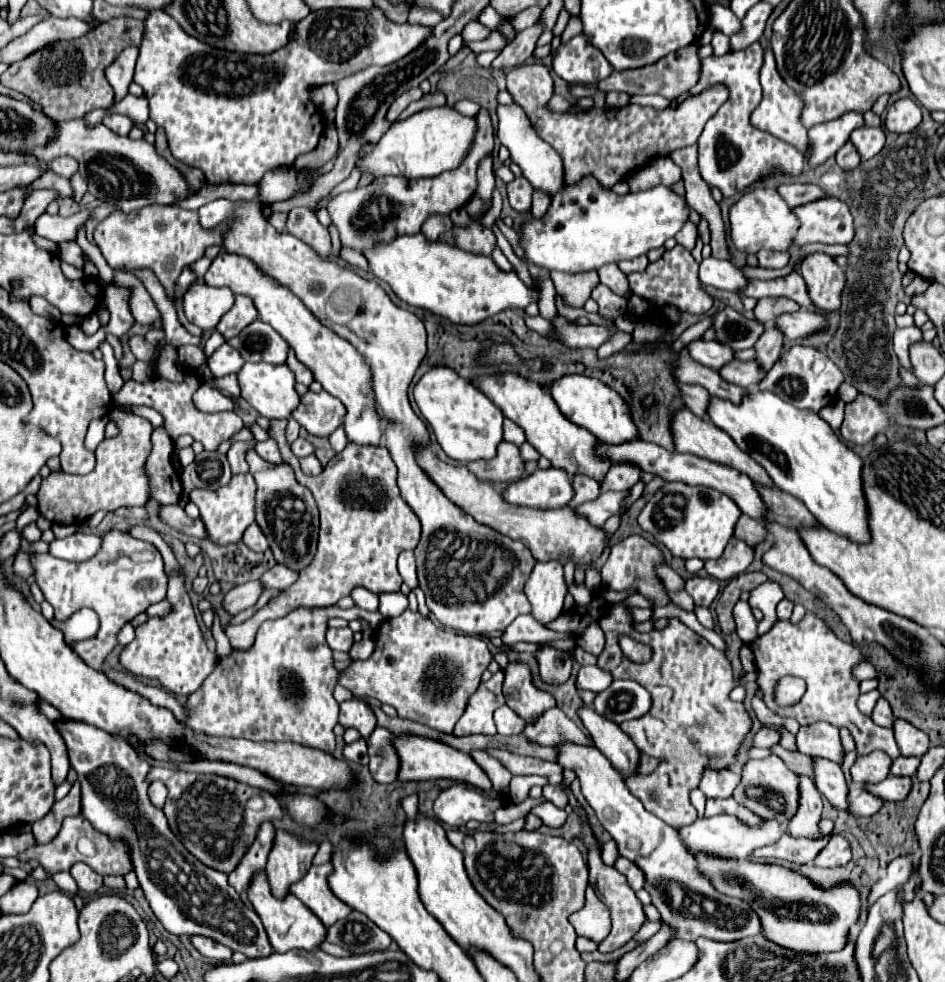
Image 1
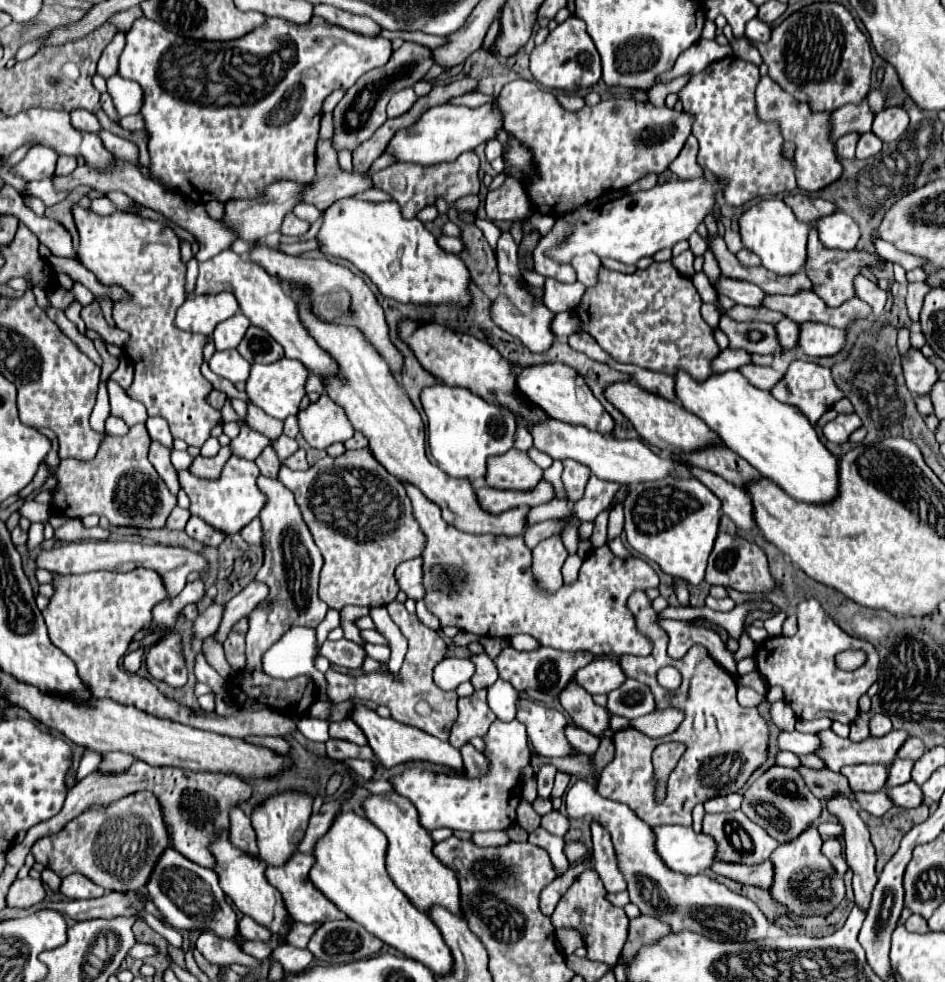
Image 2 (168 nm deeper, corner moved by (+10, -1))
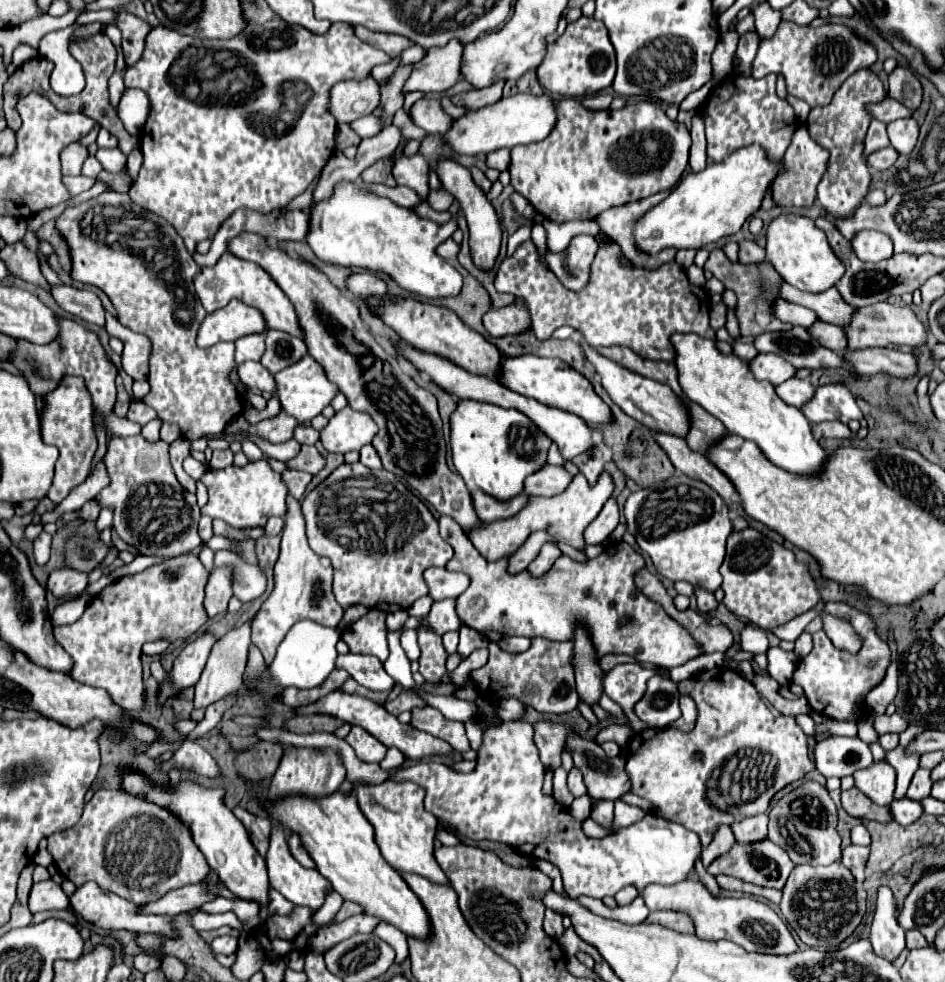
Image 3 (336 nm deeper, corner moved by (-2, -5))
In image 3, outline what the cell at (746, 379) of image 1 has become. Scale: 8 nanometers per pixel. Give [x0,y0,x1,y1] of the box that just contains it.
[776,378,814,406]

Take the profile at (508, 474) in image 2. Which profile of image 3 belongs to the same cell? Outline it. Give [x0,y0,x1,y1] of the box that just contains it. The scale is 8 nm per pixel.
[524,464,572,496]

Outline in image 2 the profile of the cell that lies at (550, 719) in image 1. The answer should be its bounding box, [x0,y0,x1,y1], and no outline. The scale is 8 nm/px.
[566,724,602,754]

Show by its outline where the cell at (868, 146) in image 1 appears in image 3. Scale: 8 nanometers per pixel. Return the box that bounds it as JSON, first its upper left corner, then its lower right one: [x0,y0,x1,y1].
[868,146,898,170]

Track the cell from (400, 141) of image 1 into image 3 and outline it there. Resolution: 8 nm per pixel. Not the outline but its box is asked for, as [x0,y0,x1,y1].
[442,94,556,154]

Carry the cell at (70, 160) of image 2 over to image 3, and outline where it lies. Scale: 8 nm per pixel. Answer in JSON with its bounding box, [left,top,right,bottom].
[82,156,102,178]

